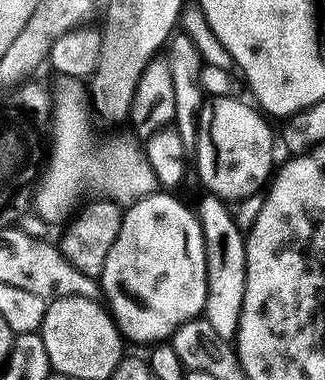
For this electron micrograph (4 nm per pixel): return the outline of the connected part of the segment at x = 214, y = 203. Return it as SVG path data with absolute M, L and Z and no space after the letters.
M204 194L204 199L197 206L201 233L205 241L205 257L207 258L207 300L203 306L205 317L209 325L213 325L216 333L226 339L234 340L239 334L239 322L245 301L245 277L247 276L247 241L244 228L239 228L237 220L231 216L231 211L226 202L218 195Z

